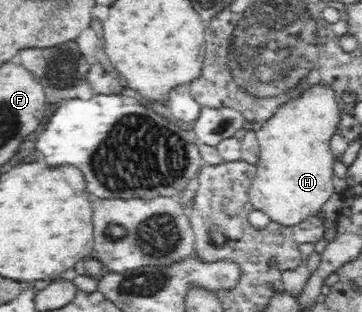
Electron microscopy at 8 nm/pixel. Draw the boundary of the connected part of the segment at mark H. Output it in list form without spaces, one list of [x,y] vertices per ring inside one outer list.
[[[317,85],[309,89],[299,101],[279,105],[275,113],[273,118],[262,122],[261,128],[255,131],[260,150],[248,198],[253,210],[263,212],[271,222],[279,226],[294,227],[307,217],[317,216],[327,199],[331,199],[331,195],[335,193],[333,179],[336,159],[331,151],[330,141],[339,125],[339,108],[332,91]]]

